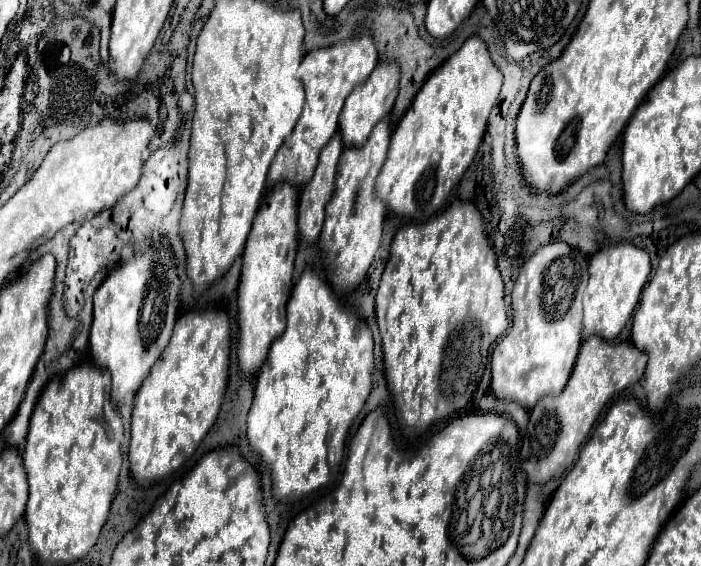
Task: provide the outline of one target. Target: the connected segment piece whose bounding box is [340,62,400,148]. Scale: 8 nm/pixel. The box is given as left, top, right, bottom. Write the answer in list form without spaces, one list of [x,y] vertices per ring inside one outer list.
[[[380,62],[370,74],[370,78],[364,84],[356,86],[352,94],[346,98],[346,104],[340,112],[340,132],[342,132],[342,142],[346,148],[362,146],[368,140],[372,128],[392,112],[394,100],[398,96],[398,74],[400,70],[396,64]]]

